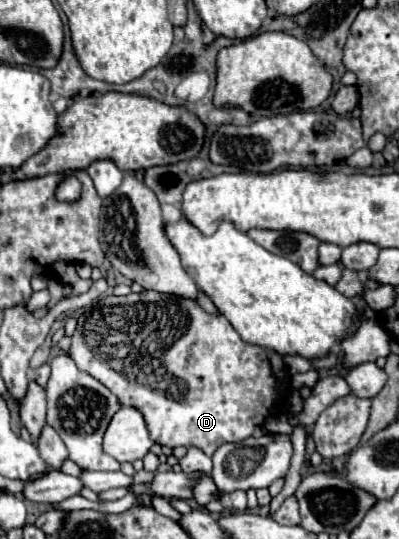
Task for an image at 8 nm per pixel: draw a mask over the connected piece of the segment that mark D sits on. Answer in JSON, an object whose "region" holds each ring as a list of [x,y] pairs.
{"region":[[[143,290],[139,294],[127,294],[127,296],[107,296],[103,300],[99,300],[97,304],[93,304],[93,310],[83,312],[77,320],[77,330],[71,336],[71,352],[69,356],[75,360],[77,368],[91,374],[93,378],[97,378],[99,382],[103,382],[121,402],[121,406],[133,406],[137,408],[147,426],[149,426],[149,436],[153,438],[153,442],[161,444],[161,446],[185,446],[185,448],[199,448],[201,452],[205,452],[207,456],[213,456],[213,452],[227,442],[241,442],[247,436],[251,436],[255,432],[257,426],[263,426],[267,422],[267,416],[271,418],[273,414],[279,414],[283,410],[283,414],[287,412],[287,394],[283,394],[283,400],[279,400],[281,394],[281,384],[279,380],[273,376],[271,370],[271,362],[267,356],[265,348],[247,344],[241,340],[241,336],[231,328],[231,324],[227,322],[227,318],[223,314],[209,314],[205,312],[195,300],[189,298],[177,298],[175,294],[161,294],[155,290]]]}

